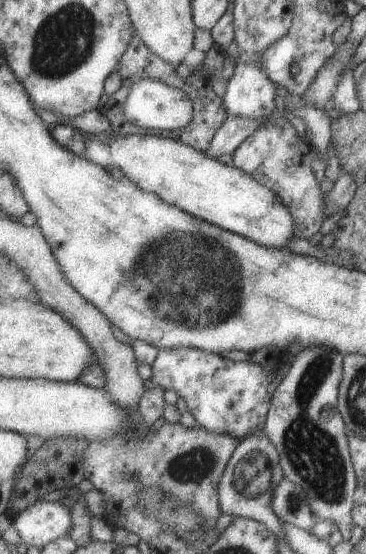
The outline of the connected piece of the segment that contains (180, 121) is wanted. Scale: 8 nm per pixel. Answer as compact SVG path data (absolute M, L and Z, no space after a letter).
M146 78L132 90L126 104L128 120L135 125L160 131L183 129L194 117L194 106L189 95L182 89L169 86L165 81Z

